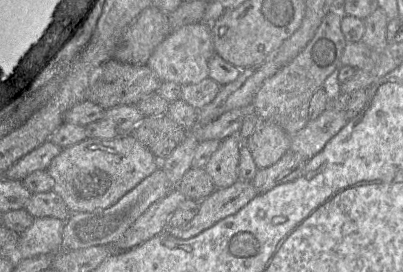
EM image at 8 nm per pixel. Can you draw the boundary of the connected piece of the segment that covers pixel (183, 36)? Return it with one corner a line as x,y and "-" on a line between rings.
200,22
173,30
155,49
147,65
162,82
169,81
183,86
196,84
209,78
210,62
213,56
211,25

